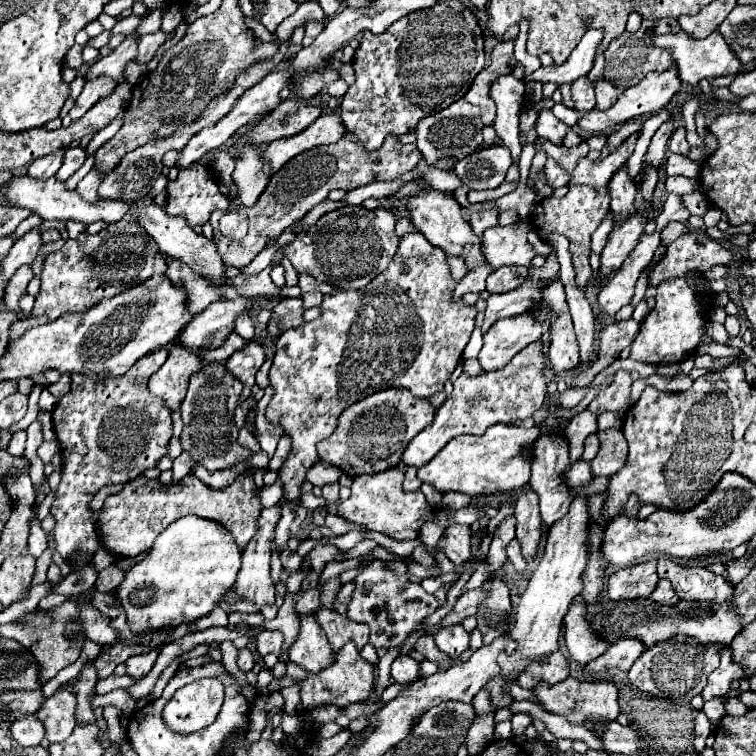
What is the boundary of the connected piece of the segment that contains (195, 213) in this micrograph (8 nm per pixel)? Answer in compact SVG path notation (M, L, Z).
M203 164L183 168L177 180L167 184L165 212L169 216L183 216L191 228L203 226L213 210L227 210L229 200L217 188L209 170Z

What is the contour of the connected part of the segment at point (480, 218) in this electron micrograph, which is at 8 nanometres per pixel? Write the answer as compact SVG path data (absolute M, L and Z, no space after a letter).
M489 210L489 212L475 212L475 214L471 214L469 224L471 224L473 232L475 232L477 236L481 236L481 232L485 232L487 228L497 226L497 214L499 214L497 210Z

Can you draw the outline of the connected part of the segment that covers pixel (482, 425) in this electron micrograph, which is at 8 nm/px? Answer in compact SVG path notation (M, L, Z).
M533 342L527 348L523 348L519 354L511 358L511 362L495 372L483 372L481 376L467 376L461 374L453 382L453 392L447 396L447 400L435 410L435 420L423 428L403 452L401 462L407 466L425 466L451 438L461 434L475 434L481 436L489 426L493 424L511 424L517 418L529 418L545 400L547 388L545 388L545 376L543 376L545 360L541 352L541 342Z

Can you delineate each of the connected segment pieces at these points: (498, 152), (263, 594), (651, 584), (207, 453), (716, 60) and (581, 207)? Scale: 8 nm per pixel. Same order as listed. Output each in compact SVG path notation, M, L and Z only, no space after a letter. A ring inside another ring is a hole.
M491 146L459 160L455 174L461 176L463 184L473 190L497 188L505 180L511 162L511 152L505 146Z
M277 502L273 508L261 510L257 518L257 534L243 550L243 562L235 582L237 594L253 600L257 608L275 602L275 586L269 576L269 560L273 544L271 538L279 518L281 518L281 502Z
M651 558L647 562L639 562L635 566L613 572L607 580L607 596L611 600L647 598L659 580L655 566L657 560Z
M207 364L191 376L189 390L181 406L181 446L191 454L195 464L205 466L207 470L225 470L253 458L253 454L247 454L247 450L237 442L239 428L233 424L233 412L239 406L239 396L241 382L235 380L223 364Z
M687 32L663 34L663 36L655 38L655 46L669 48L673 52L673 60L679 68L681 80L689 82L693 86L697 86L701 80L713 80L717 76L733 76L733 74L741 72L741 68L743 68L741 60L737 58L737 54L731 50L731 46L725 42L725 38L719 32L713 32L703 40L691 38Z
M639 132L631 134L615 152L611 152L607 158L603 158L599 162L591 162L589 158L579 160L575 172L571 174L569 192L563 198L551 196L551 198L541 200L535 206L535 210L531 212L529 222L531 222L531 226L537 234L559 232L569 240L569 250L571 250L573 268L575 268L575 282L581 290L587 290L587 284L591 282L591 276L593 276L593 270L589 266L591 234L597 230L601 220L609 214L609 188L607 188L607 182L611 180L615 170L619 170L619 166L623 166L627 162L627 158L633 154L637 138L639 138Z

